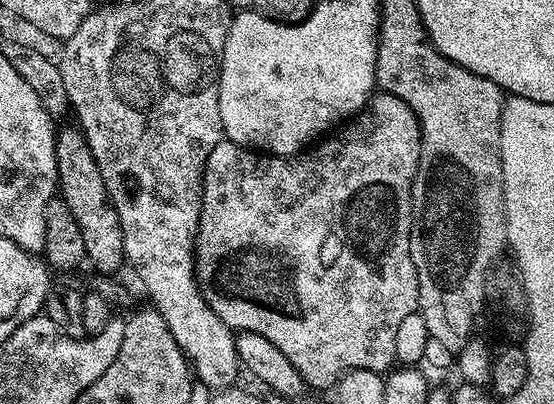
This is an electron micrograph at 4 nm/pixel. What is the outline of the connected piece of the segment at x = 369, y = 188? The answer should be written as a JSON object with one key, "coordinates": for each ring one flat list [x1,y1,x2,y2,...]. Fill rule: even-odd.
{"coordinates":[[381,91,374,94,365,107,346,122,336,133,322,138,299,155,274,157,241,147,230,139,222,138,211,157,207,157,205,176,201,186,201,212,197,226,197,283,211,309,234,332,254,331,265,337,295,365,301,379,310,388,336,388,341,378,353,370,373,370,385,373,394,366,395,336,399,324,406,317,418,314,419,281,415,273,415,261,411,261,411,237,413,236,413,182,421,160,421,126,415,113,399,97]]}

